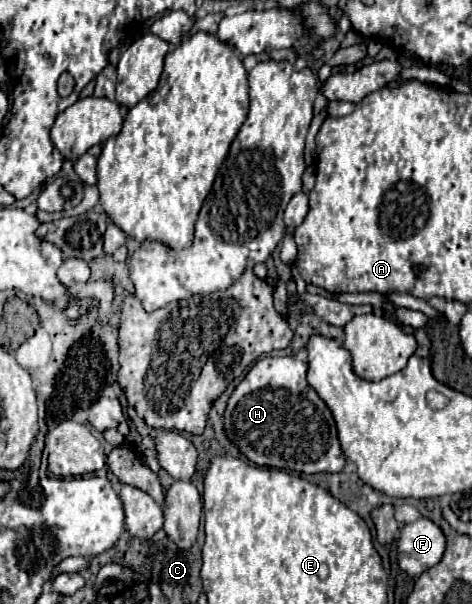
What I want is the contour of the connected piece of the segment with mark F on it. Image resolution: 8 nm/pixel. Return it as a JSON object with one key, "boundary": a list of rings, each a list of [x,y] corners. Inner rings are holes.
{"boundary":[[[419,518],[401,528],[399,536],[399,566],[409,576],[419,576],[435,566],[445,550],[445,536],[437,524]]]}

